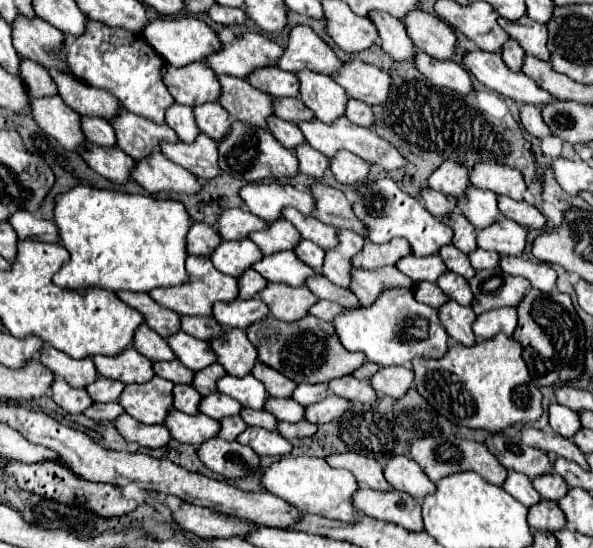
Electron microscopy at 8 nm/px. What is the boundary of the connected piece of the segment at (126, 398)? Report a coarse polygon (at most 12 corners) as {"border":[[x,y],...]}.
{"border":[[174,383],[126,385],[118,403],[140,423],[162,423]]}

